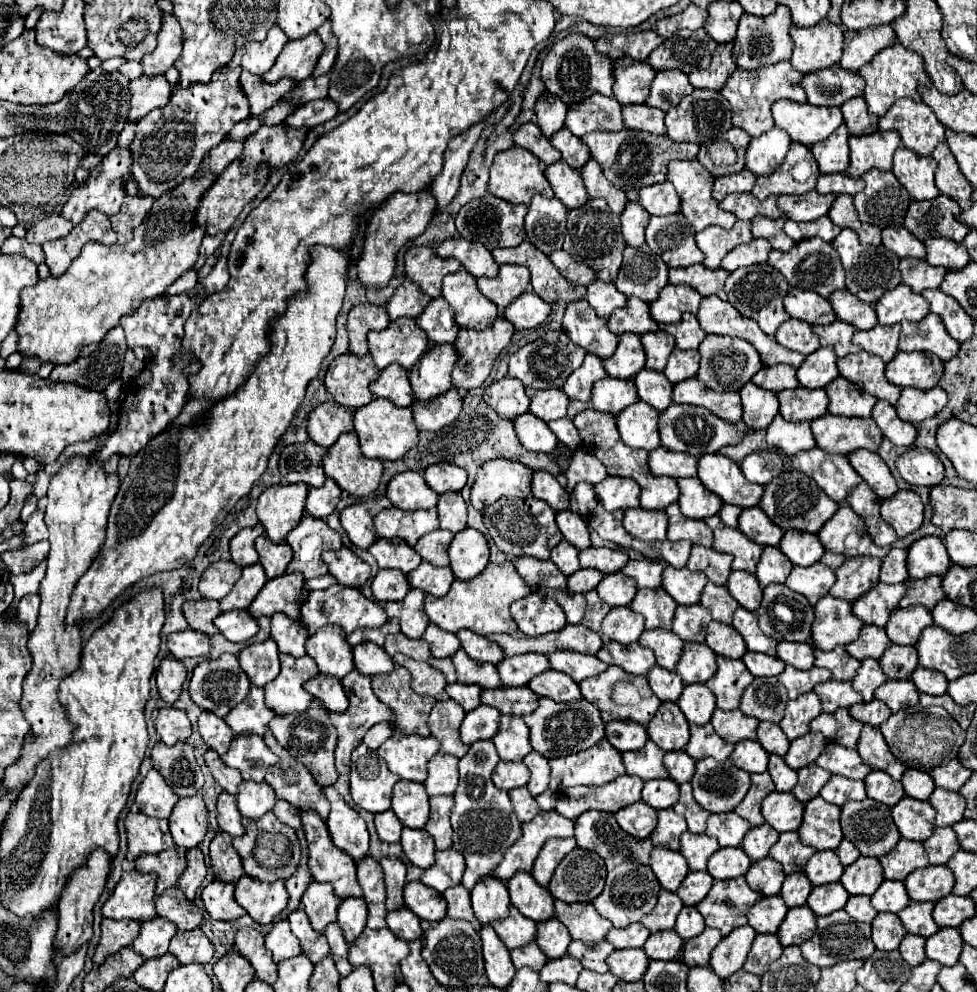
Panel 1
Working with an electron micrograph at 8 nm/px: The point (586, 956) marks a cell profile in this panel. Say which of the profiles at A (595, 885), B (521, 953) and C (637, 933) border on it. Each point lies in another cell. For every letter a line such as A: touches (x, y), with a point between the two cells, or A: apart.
A: apart
B: apart
C: touches (610, 943)

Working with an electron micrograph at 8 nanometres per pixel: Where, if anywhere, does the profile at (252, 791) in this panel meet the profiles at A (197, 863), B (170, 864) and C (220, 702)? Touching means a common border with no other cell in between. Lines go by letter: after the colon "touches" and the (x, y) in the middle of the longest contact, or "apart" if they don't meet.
A: apart
B: apart
C: apart

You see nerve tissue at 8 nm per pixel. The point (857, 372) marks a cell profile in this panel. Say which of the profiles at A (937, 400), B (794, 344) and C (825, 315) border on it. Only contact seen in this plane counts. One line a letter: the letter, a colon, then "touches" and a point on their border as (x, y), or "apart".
A: touches (899, 397)
B: apart
C: apart

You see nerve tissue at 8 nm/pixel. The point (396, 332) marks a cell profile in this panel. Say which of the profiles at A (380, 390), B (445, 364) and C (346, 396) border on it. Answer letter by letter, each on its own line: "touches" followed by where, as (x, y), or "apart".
A: touches (396, 363)
B: touches (420, 358)
C: touches (374, 361)

